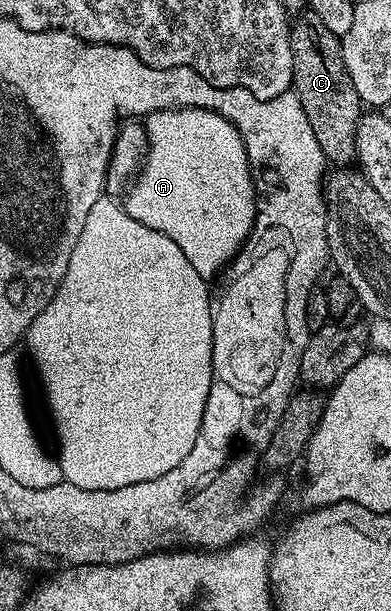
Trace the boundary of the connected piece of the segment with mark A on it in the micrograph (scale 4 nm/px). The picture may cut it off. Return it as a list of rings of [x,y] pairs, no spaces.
[[[156,109],[148,117],[151,118],[145,121],[146,156],[142,160],[142,166],[137,176],[130,182],[129,188],[126,190],[127,198],[122,198],[123,210],[129,215],[133,215],[133,219],[145,223],[145,227],[149,227],[153,231],[161,231],[161,235],[169,235],[169,239],[173,239],[173,243],[177,243],[177,247],[181,247],[181,252],[185,255],[185,259],[189,259],[190,265],[197,270],[197,275],[214,279],[219,272],[219,276],[224,272],[228,263],[234,261],[235,254],[247,242],[247,237],[251,234],[251,228],[255,222],[255,179],[251,176],[251,164],[247,158],[245,143],[235,124],[222,117],[220,113],[214,113],[208,109]]]

